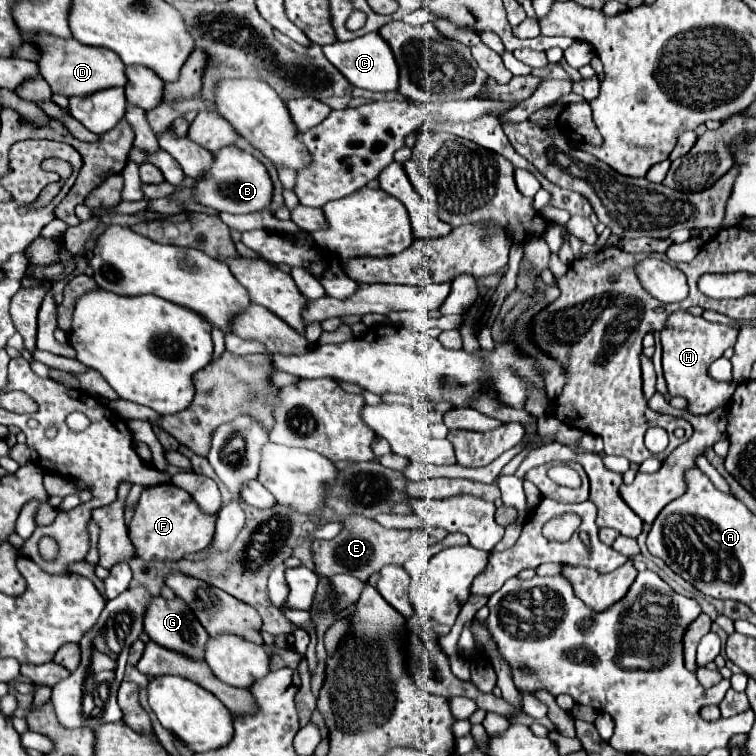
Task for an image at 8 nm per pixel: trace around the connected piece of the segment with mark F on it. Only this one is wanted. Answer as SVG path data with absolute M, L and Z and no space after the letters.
M173 484L145 488L129 528L129 538L137 548L137 556L143 560L181 560L187 554L205 550L211 544L213 534L215 516L203 514L197 502Z

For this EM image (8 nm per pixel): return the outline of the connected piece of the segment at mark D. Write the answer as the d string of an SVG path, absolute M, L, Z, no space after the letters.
M21 32L21 36L23 36L23 42L29 42L39 52L39 60L37 60L39 74L49 82L55 94L65 94L67 98L87 96L97 90L123 86L127 82L125 64L109 48L91 48L75 42L73 38L49 36L45 32L37 32L37 34Z

